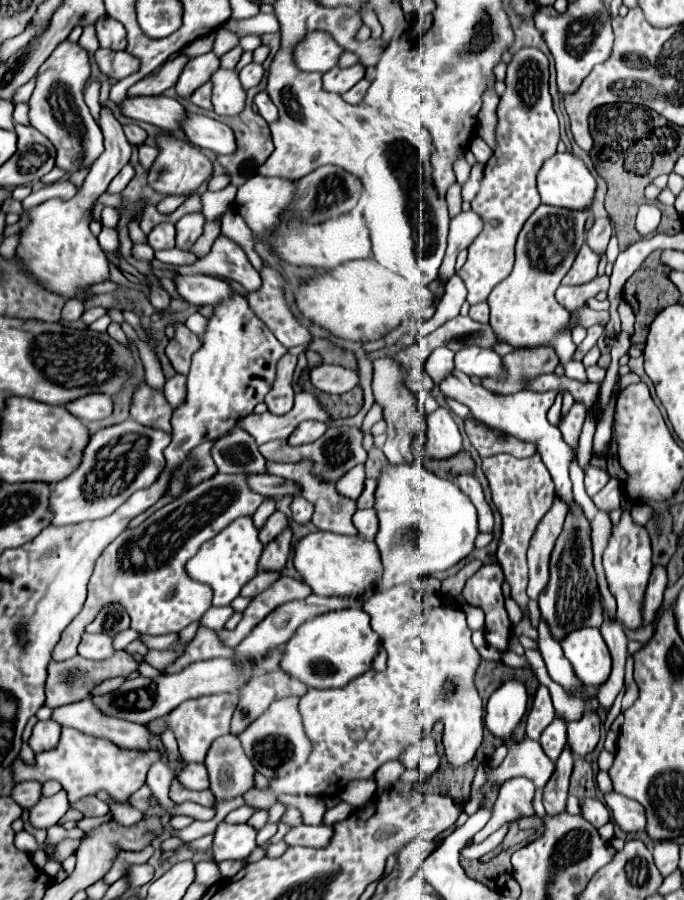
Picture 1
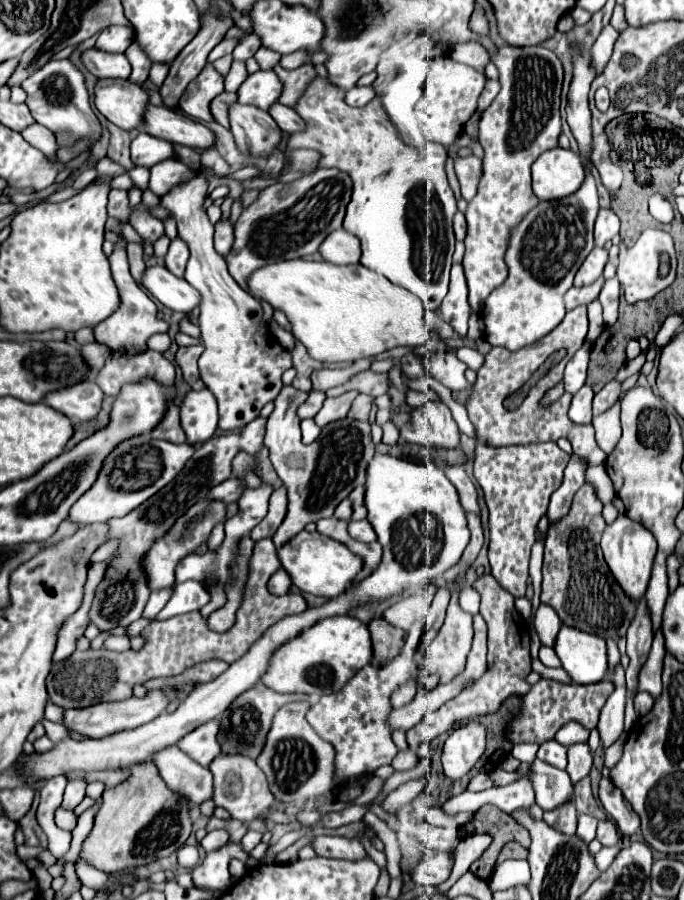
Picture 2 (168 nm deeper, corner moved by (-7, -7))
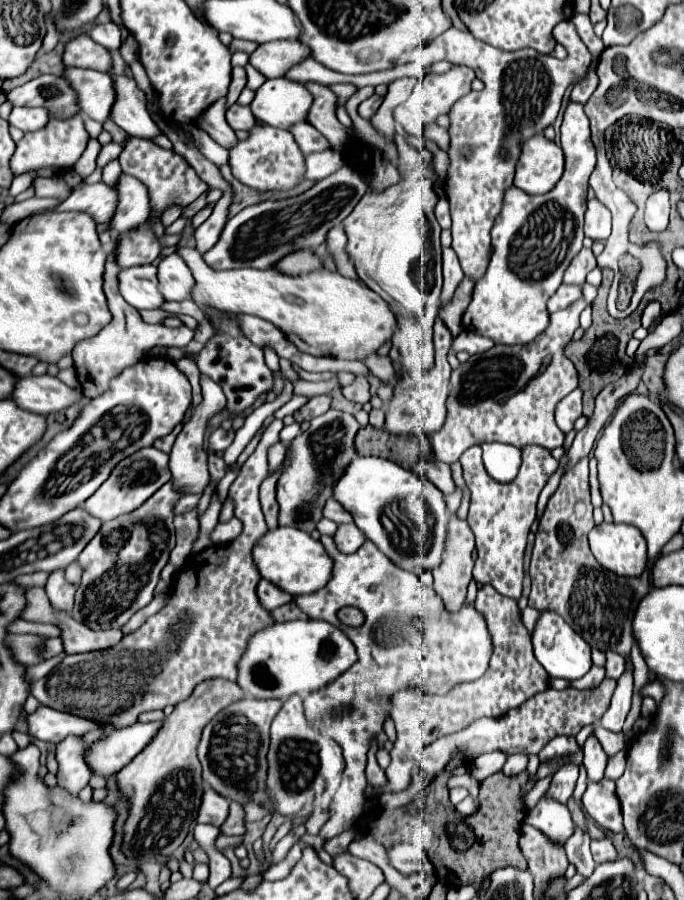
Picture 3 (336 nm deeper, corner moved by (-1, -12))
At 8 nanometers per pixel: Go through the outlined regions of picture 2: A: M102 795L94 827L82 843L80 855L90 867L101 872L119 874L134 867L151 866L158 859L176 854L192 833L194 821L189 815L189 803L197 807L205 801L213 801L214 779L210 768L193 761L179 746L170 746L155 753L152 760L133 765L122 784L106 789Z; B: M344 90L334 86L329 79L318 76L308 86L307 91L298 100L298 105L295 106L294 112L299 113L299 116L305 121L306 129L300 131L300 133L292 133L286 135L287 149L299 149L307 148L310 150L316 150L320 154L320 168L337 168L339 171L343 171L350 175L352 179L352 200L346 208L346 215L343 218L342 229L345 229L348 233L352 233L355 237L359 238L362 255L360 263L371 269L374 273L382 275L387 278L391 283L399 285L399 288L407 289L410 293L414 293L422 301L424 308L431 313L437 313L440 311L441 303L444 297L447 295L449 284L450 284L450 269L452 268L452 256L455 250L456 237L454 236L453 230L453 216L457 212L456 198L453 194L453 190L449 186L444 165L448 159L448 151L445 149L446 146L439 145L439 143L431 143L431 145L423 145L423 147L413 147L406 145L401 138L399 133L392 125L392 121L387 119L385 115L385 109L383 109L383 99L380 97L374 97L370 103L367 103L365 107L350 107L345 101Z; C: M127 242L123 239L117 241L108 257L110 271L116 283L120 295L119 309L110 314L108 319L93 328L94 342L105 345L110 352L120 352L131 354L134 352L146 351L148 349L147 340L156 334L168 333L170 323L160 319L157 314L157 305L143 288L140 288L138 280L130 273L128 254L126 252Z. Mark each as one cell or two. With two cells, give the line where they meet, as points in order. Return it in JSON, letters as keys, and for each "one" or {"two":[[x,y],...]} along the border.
{"A":{"two":[[152,759],[164,783],[174,791],[181,792],[190,801]]},"B":"one","C":"one"}

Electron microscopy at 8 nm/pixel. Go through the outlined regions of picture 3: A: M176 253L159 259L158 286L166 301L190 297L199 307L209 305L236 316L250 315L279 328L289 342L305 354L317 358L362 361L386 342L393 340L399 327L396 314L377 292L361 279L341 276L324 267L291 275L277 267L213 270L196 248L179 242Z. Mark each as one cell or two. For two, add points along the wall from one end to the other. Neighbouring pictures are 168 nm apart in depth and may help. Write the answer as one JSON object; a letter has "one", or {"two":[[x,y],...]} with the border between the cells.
{"A":{"two":[[176,252],[189,268],[195,283],[190,296]]}}

